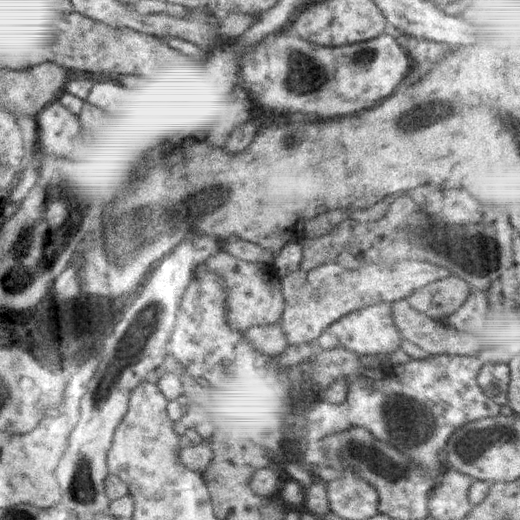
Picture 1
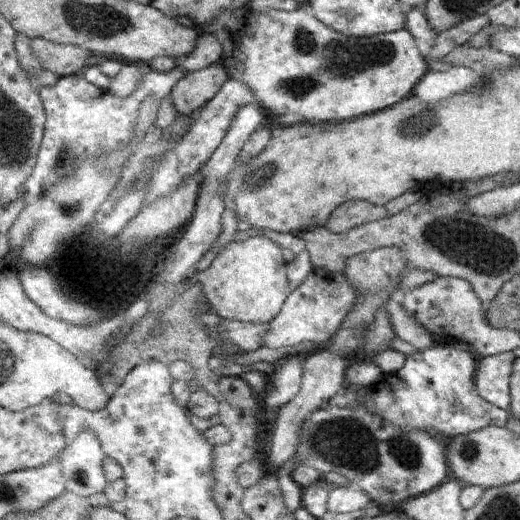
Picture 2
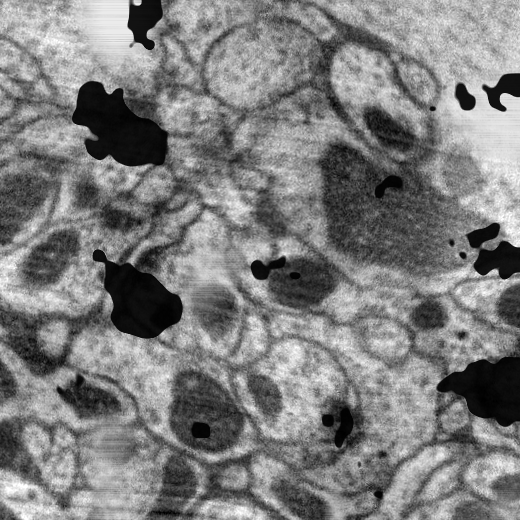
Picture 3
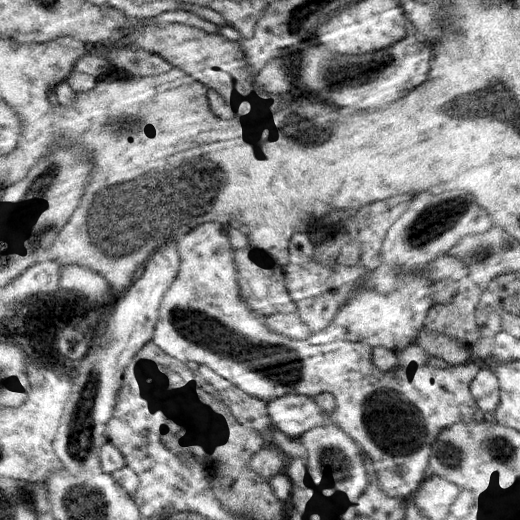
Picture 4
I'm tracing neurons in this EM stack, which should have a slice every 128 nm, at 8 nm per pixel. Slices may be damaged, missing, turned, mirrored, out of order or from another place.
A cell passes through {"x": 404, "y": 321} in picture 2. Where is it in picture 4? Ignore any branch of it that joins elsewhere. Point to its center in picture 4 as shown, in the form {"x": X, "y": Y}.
{"x": 437, "y": 346}

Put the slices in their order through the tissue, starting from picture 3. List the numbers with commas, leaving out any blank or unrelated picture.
3, 4, 1, 2

